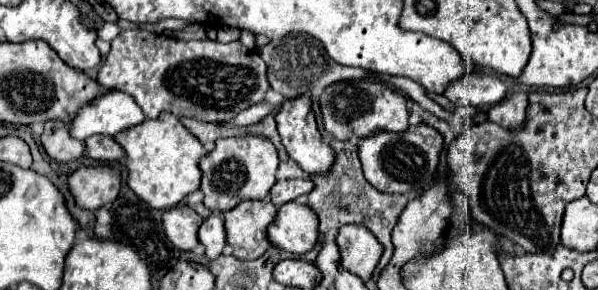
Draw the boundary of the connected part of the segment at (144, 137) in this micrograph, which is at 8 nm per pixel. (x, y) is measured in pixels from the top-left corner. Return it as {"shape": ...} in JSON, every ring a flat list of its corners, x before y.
{"shape":[[161,112,157,118,147,118,143,124,121,130,115,140,127,152,129,188,151,208,173,208,201,184,199,160,207,154,205,146,179,122,177,116]]}

